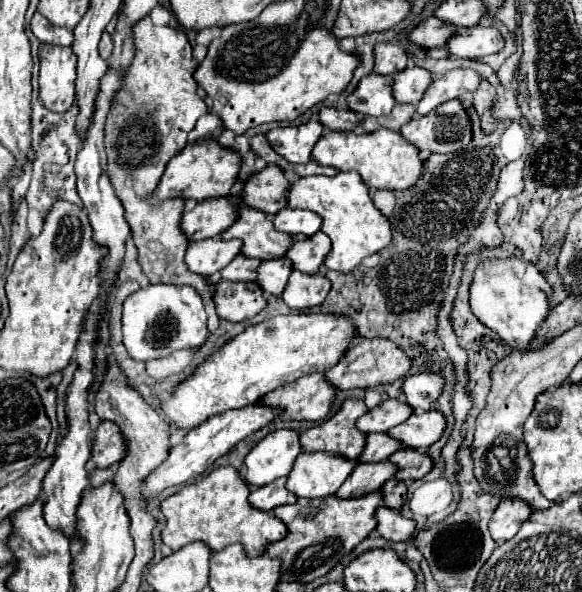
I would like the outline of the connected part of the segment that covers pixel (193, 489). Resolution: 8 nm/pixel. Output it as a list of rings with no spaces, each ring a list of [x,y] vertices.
[[[232,466],[212,470],[202,480],[184,486],[180,492],[160,502],[160,510],[166,520],[166,528],[160,532],[162,542],[172,550],[178,550],[188,542],[200,540],[214,552],[226,544],[238,542],[244,546],[246,556],[262,556],[266,544],[286,536],[286,526],[274,514],[252,508],[248,504],[248,494],[248,484]]]

